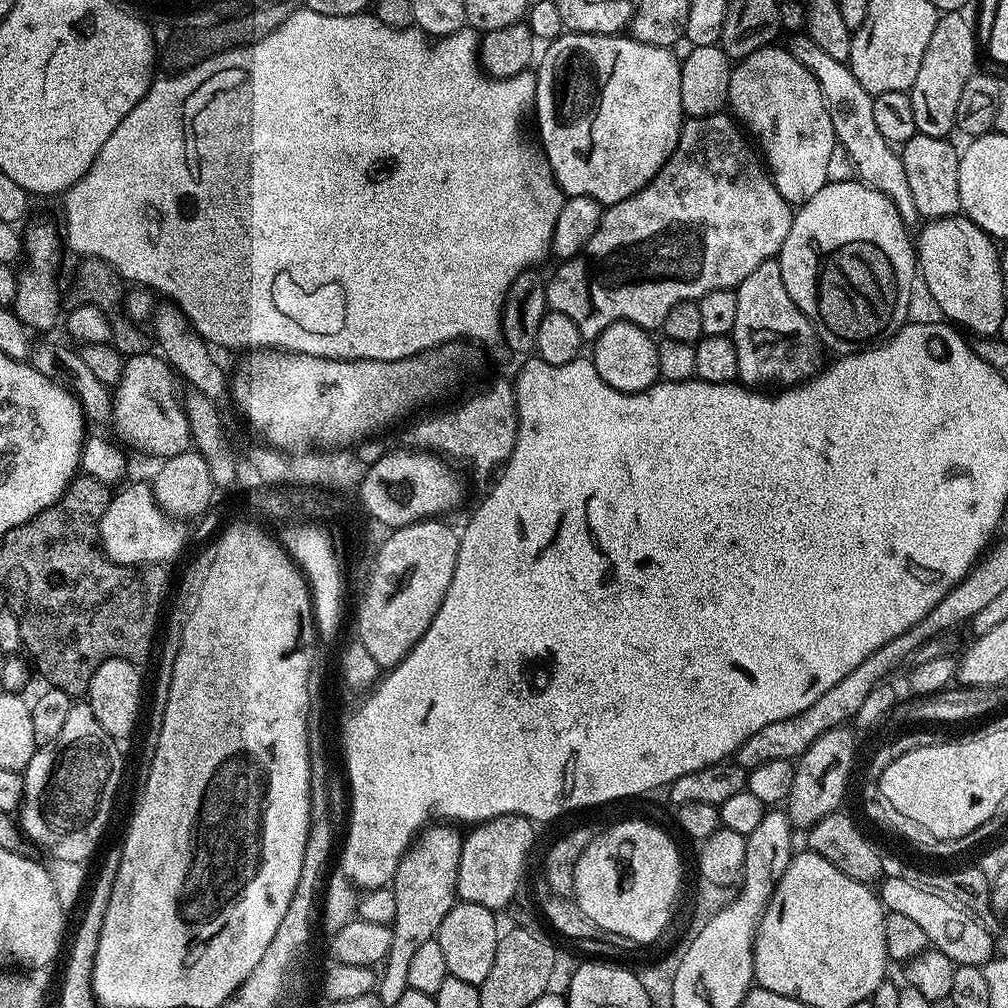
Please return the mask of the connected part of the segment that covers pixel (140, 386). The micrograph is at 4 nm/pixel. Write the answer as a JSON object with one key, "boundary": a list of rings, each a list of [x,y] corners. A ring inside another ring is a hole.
{"boundary":[[[149,350],[146,354],[127,357],[124,362],[124,373],[119,384],[115,385],[112,396],[110,420],[112,424],[116,423],[117,434],[134,447],[141,448],[152,456],[160,456],[159,458],[177,456],[189,451],[192,443],[191,430],[187,422],[187,414],[184,412],[181,393],[176,393],[176,383],[178,377],[163,355],[155,356],[155,351]]]}

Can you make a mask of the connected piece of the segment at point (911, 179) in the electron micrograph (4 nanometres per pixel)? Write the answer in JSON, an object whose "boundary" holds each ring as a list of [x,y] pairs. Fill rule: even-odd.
{"boundary":[[[917,132],[916,136],[902,145],[898,152],[902,166],[906,170],[906,182],[914,198],[916,215],[925,221],[941,220],[947,216],[955,216],[961,211],[958,190],[960,152],[950,141],[951,139],[943,136],[927,136]]]}

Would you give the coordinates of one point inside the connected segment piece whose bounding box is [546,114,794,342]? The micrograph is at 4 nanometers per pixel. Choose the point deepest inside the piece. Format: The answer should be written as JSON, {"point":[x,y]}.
{"point":[712,215]}

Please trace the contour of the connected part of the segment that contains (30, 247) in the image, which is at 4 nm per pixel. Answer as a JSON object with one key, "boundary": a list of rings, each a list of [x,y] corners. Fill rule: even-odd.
{"boundary":[[[40,220],[37,224],[32,224],[22,236],[22,252],[28,256],[28,265],[23,269],[19,269],[16,281],[18,282],[18,290],[14,302],[10,305],[13,314],[15,314],[21,322],[23,322],[33,333],[48,332],[56,323],[61,323],[62,312],[60,316],[60,284],[56,281],[56,267],[59,266],[60,260],[60,244],[62,248],[62,232],[59,227],[56,228],[48,220]]]}

